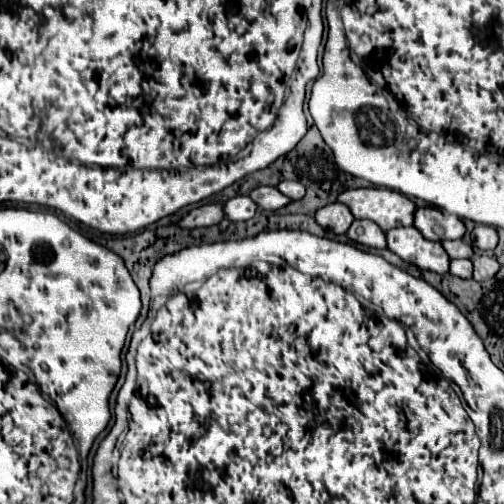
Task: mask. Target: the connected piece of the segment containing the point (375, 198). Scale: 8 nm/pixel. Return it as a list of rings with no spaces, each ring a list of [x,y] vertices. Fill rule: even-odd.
[[[348,189],[338,197],[356,219],[370,219],[384,231],[396,227],[410,227],[414,221],[416,205],[402,193],[390,189]]]

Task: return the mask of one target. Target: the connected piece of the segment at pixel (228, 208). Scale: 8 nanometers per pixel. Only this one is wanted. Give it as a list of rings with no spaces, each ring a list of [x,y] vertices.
[[[238,195],[224,203],[224,213],[226,213],[226,219],[230,219],[230,221],[252,219],[256,209],[258,209],[258,205],[248,195]]]

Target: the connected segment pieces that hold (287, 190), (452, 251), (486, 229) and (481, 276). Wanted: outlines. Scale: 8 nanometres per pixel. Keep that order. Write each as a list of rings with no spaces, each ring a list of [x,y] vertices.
[[[282,181],[282,183],[278,185],[278,189],[280,189],[286,197],[290,197],[292,201],[302,199],[304,193],[306,193],[306,187],[304,187],[302,183],[298,183],[298,181]]]
[[[458,239],[458,241],[442,241],[442,247],[450,255],[450,259],[472,259],[474,257],[472,245],[468,245],[462,239]]]
[[[476,225],[472,235],[474,235],[474,245],[482,251],[492,251],[498,245],[498,233],[490,225]]]
[[[480,255],[474,259],[474,279],[476,281],[486,281],[492,279],[500,269],[500,263],[494,257],[488,255]]]

